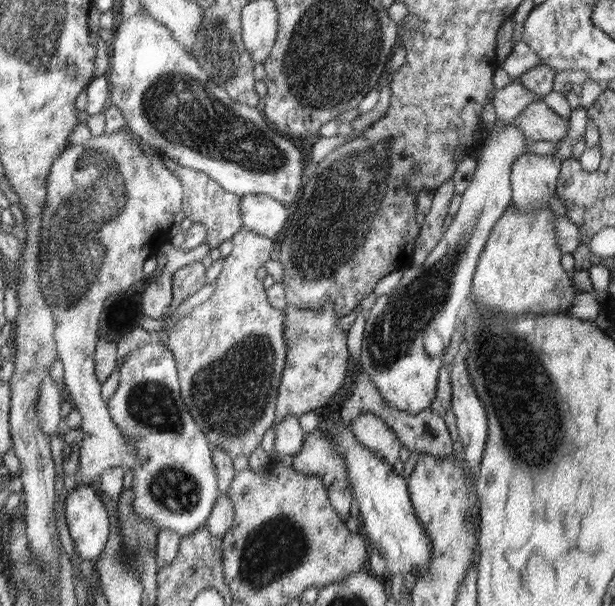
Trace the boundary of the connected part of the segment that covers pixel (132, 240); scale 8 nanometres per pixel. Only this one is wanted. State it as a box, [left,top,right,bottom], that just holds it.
[39,132,183,488]

